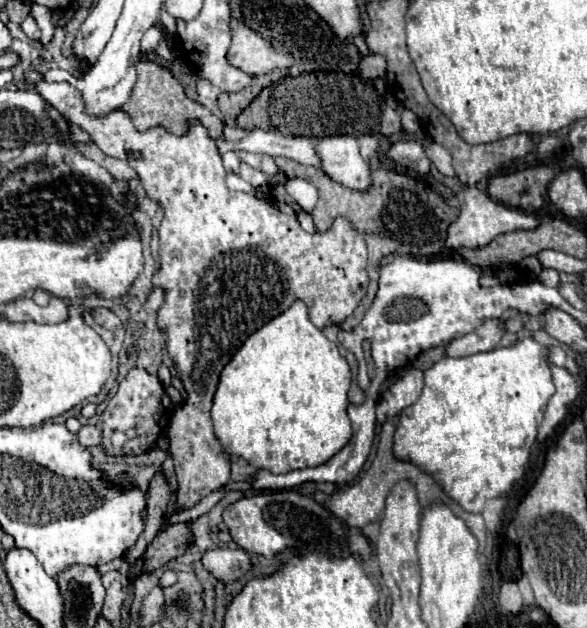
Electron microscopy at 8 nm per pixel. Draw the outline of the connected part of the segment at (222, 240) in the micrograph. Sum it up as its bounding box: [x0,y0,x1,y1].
[26,72,368,510]

